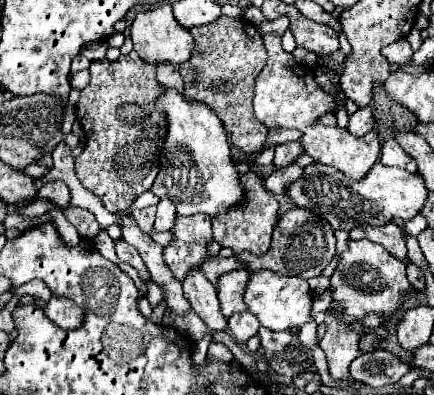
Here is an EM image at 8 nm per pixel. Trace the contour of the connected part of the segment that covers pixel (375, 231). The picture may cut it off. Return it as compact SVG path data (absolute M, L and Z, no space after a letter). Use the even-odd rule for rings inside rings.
M396 223L384 225L384 227L356 227L350 231L352 239L370 239L376 241L380 245L384 245L384 249L396 257L398 261L404 261L408 265L408 255L406 255L406 235L400 231L400 227Z

